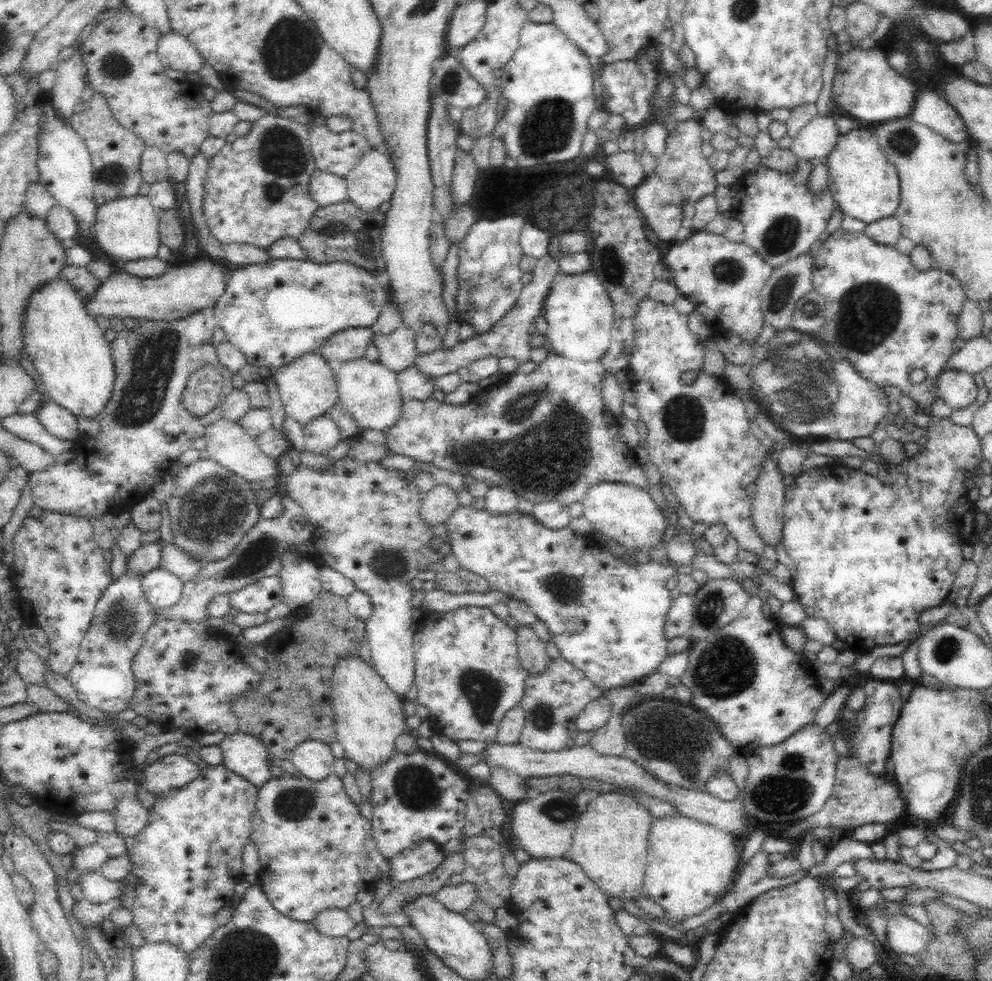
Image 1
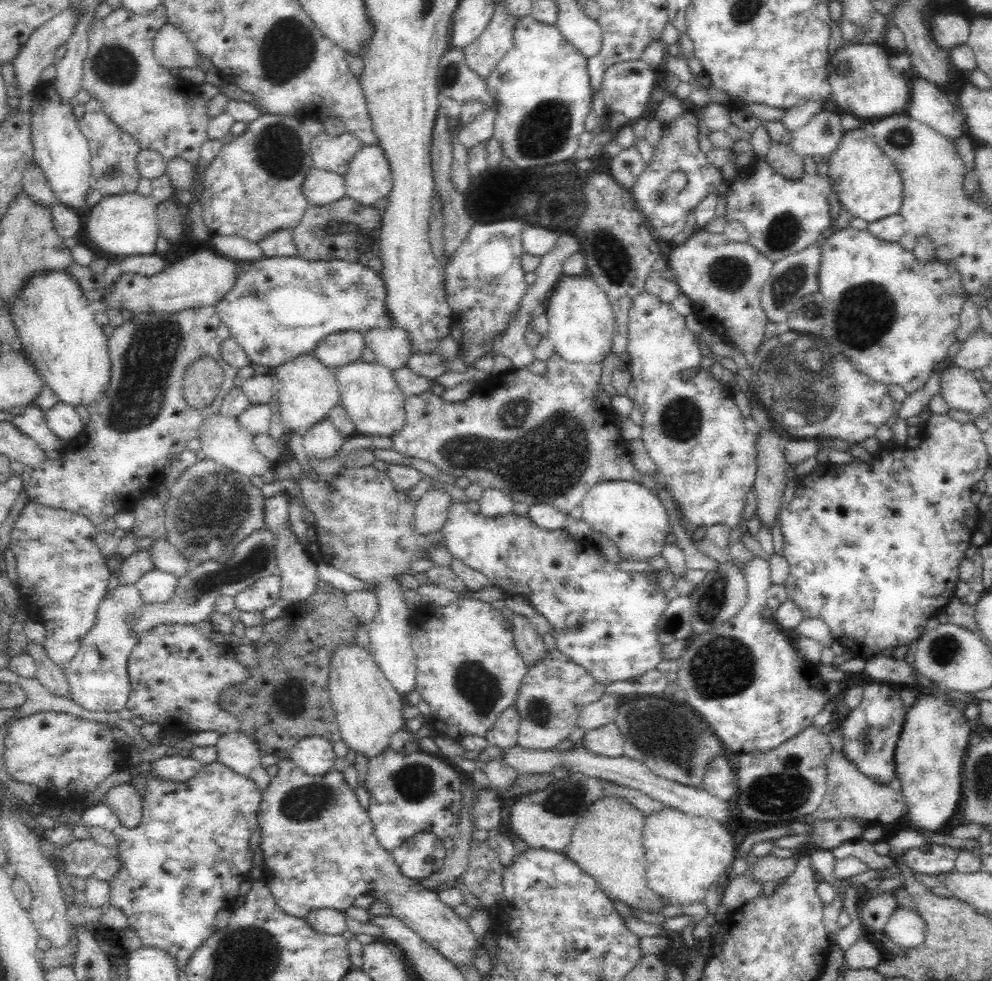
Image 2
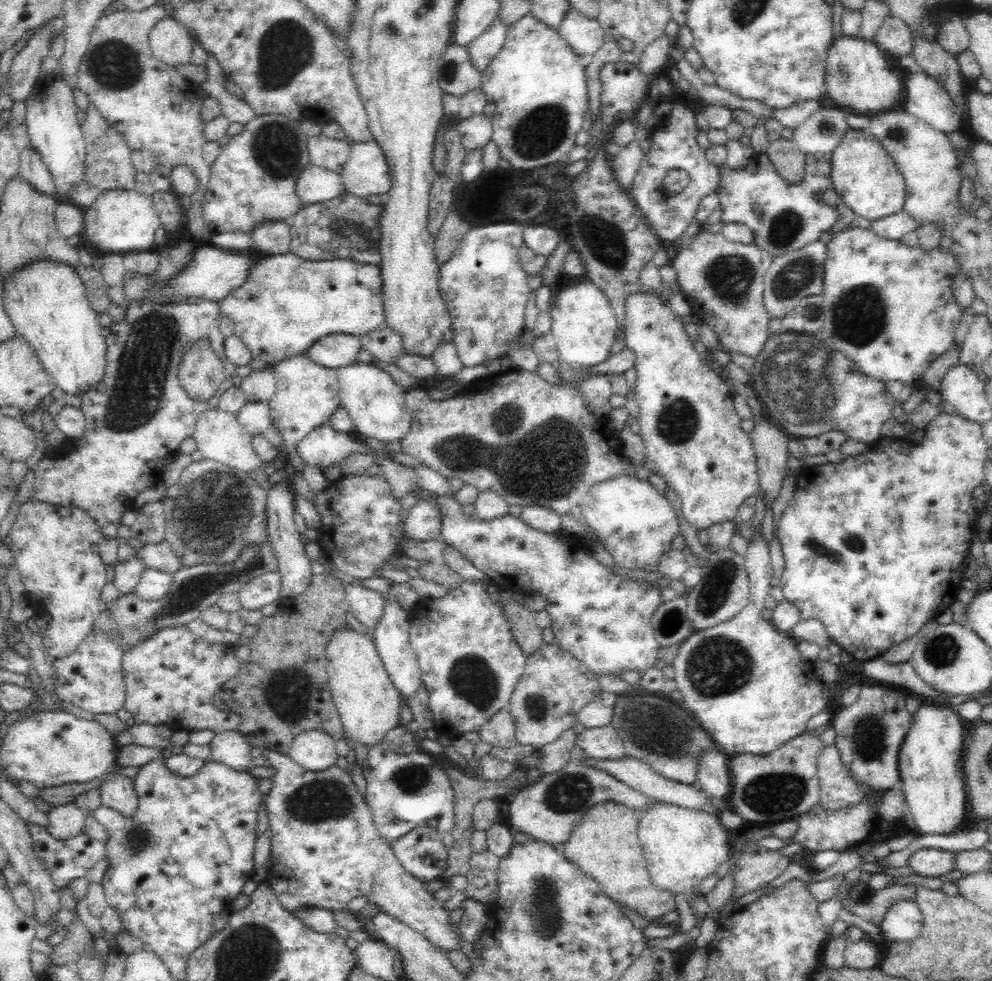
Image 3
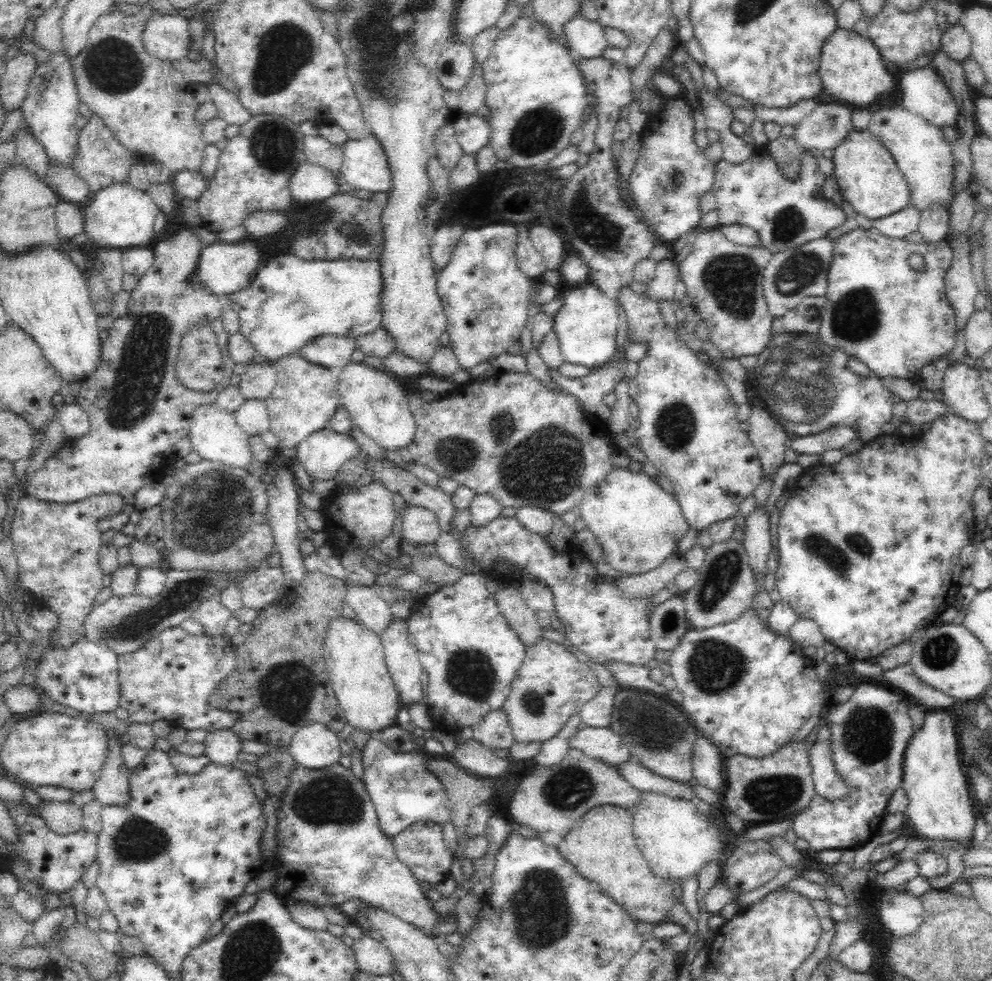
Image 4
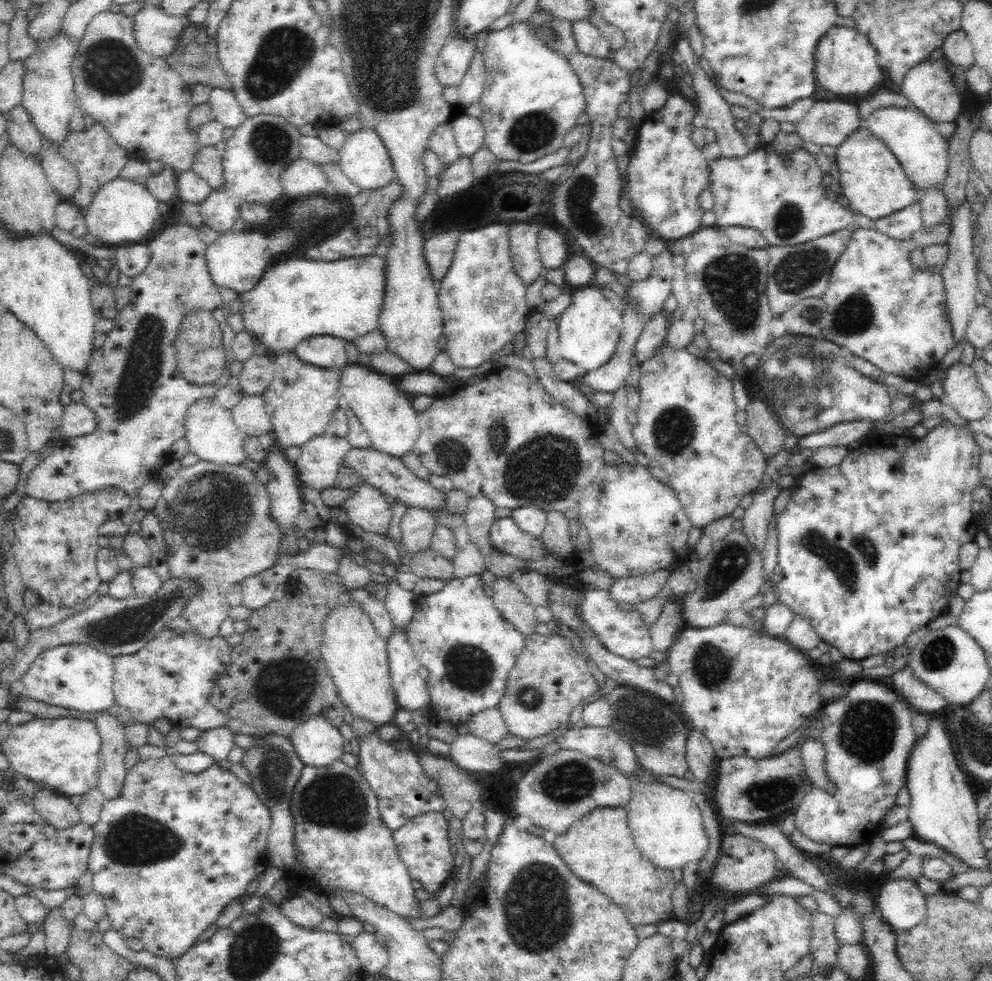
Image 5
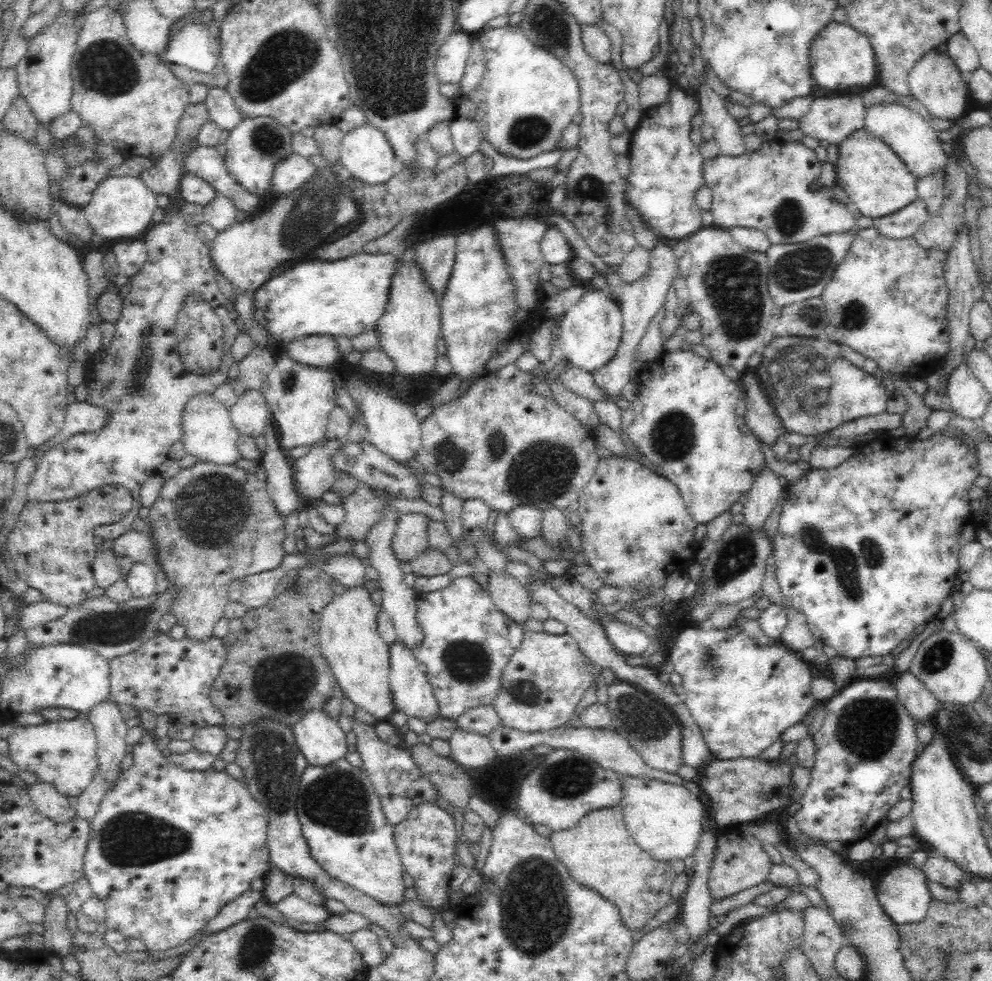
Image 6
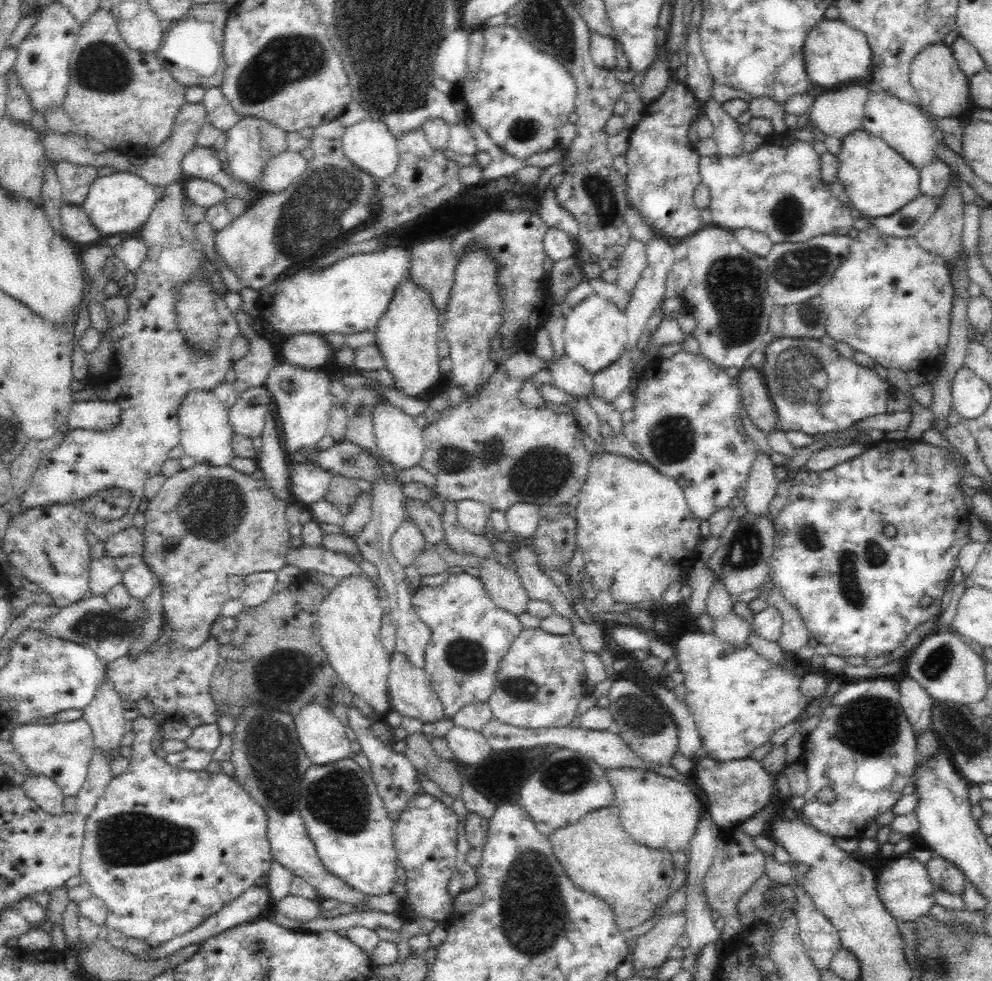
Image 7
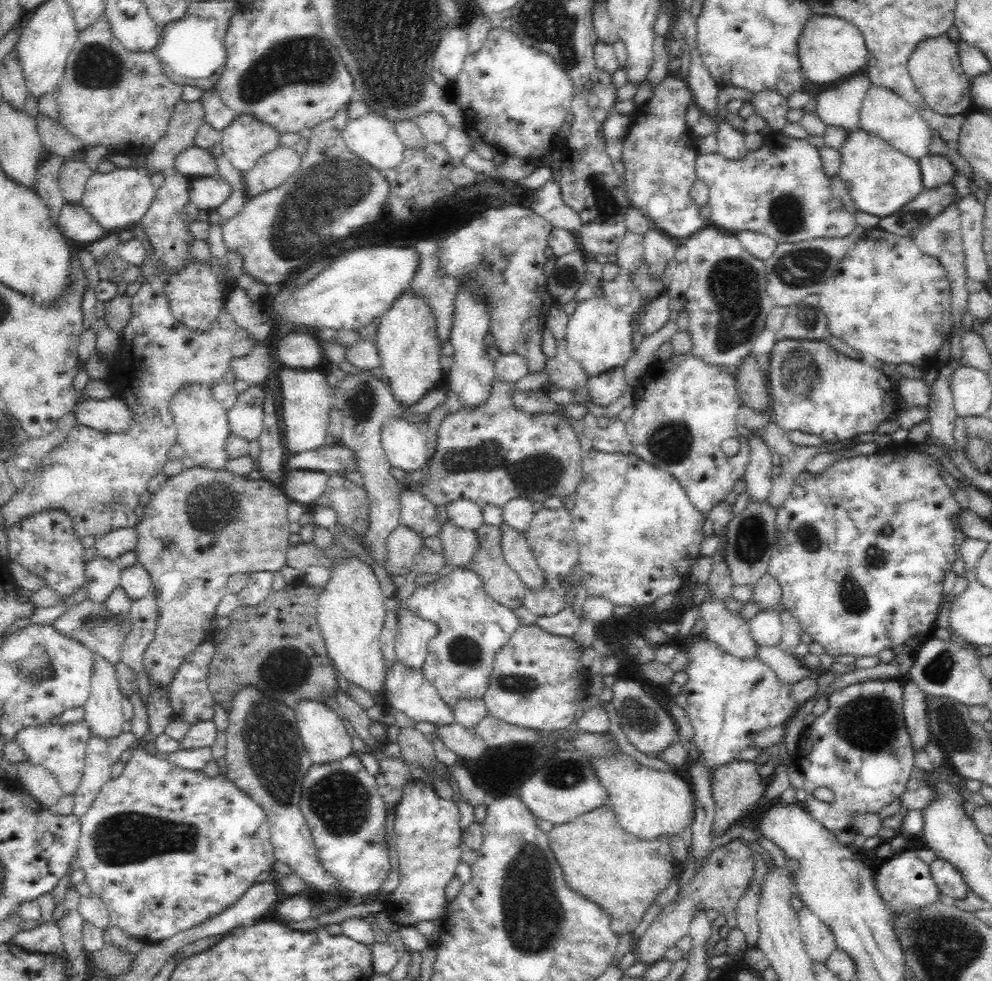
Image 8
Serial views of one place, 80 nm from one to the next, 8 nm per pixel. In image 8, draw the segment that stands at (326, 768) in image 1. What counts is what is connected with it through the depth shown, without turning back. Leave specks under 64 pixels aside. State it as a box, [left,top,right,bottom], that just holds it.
[295,700,355,764]

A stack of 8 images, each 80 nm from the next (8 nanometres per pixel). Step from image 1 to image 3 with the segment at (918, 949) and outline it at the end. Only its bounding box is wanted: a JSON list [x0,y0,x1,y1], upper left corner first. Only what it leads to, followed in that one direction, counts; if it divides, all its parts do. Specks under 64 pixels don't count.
[880,898,923,942]

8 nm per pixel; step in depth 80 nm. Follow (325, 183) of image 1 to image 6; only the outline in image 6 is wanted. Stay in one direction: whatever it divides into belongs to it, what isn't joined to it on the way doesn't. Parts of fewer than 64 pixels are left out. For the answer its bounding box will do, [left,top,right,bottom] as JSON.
[273,153,318,195]

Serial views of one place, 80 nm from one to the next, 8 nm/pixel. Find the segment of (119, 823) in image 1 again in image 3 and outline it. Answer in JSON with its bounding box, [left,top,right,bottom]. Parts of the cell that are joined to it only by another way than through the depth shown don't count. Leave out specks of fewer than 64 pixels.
[100,764,138,817]

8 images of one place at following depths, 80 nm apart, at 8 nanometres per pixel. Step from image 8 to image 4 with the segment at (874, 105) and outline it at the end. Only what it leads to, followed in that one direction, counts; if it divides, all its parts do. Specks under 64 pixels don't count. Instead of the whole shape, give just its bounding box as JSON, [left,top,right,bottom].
[869,105,956,214]

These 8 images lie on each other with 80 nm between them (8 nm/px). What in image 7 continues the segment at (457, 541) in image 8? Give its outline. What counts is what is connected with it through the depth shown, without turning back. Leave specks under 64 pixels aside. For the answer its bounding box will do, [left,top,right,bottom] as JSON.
[441,500,497,558]

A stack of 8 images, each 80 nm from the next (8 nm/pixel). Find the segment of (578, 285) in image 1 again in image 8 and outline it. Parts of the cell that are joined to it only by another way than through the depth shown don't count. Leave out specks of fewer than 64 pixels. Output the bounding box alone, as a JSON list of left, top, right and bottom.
[565,297,636,377]

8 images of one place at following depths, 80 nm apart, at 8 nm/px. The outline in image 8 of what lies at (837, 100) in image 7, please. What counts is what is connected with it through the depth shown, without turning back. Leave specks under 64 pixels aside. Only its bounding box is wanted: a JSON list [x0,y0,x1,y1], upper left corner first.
[814,72,871,131]

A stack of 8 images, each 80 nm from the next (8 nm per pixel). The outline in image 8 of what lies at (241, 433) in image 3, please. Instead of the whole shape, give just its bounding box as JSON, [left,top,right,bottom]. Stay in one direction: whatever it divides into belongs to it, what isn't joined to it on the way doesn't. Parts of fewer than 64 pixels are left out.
[169,384,231,470]

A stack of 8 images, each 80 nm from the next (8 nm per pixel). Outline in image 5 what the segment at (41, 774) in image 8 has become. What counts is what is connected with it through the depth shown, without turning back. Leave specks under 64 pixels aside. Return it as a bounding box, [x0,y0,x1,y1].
[33,790,81,830]

